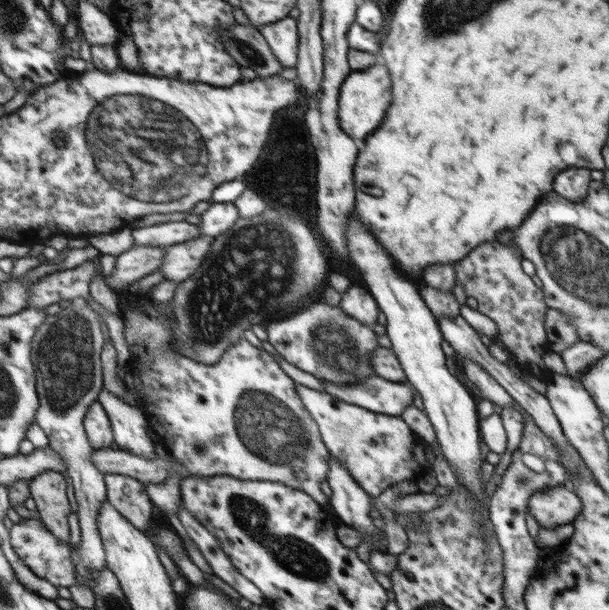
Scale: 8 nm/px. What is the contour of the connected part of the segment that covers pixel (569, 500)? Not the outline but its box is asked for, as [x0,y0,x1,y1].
[527,485,582,529]

